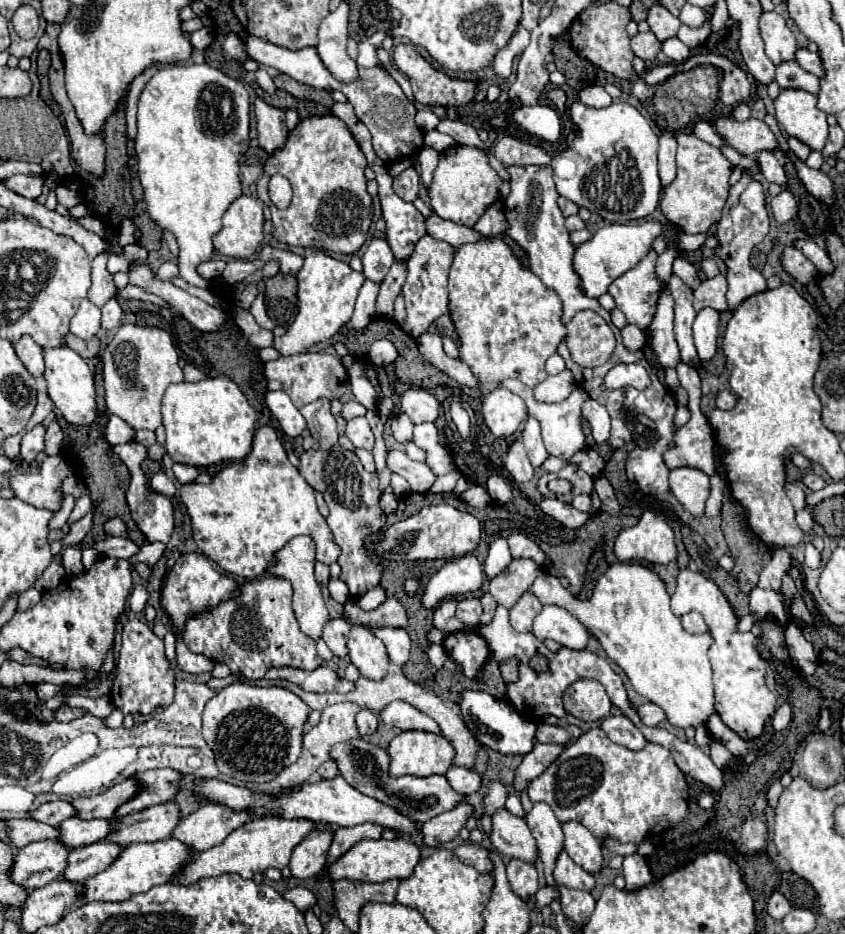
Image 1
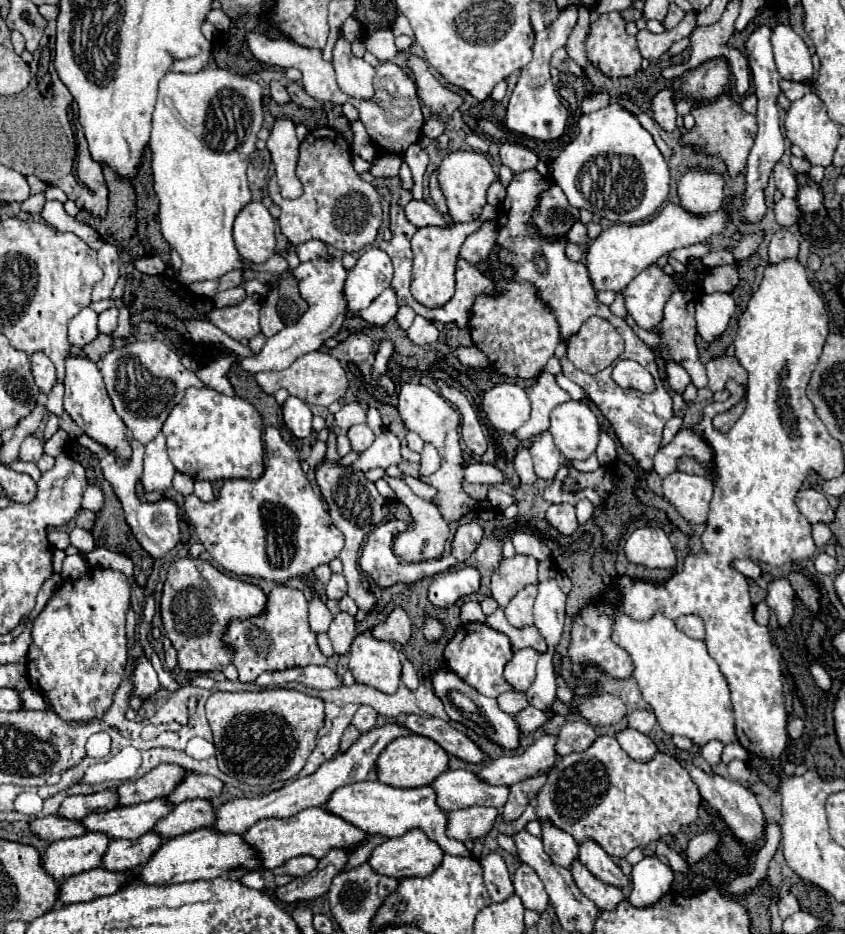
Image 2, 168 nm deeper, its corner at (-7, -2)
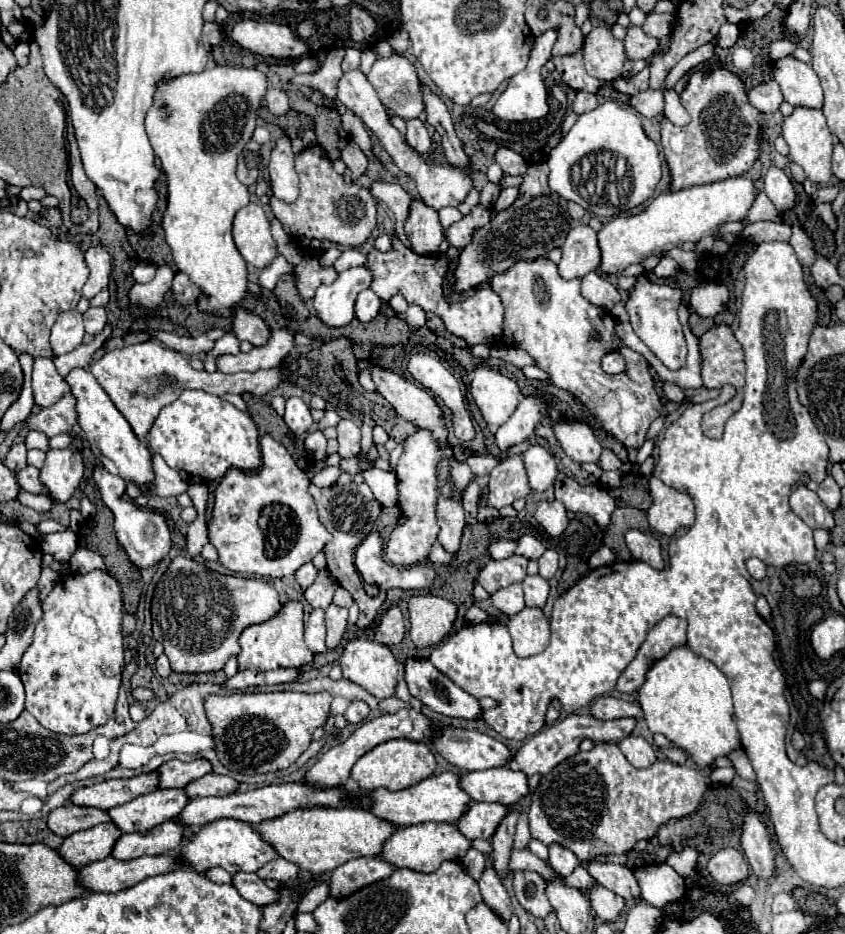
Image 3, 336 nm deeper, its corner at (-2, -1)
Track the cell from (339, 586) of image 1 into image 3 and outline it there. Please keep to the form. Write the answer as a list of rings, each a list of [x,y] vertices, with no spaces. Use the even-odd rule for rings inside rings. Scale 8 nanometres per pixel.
[[[321,570],[315,584],[311,584],[307,590],[305,590],[305,600],[313,606],[313,608],[327,608],[331,604],[331,598],[335,594],[335,588],[337,588],[337,580],[333,578],[333,574],[329,570]]]

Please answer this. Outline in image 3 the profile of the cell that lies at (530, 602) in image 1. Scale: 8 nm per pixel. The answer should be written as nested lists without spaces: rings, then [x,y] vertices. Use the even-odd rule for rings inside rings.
[[[511,584],[507,588],[501,588],[499,592],[491,594],[491,602],[495,608],[499,608],[507,616],[515,616],[525,608],[523,600],[523,586],[521,584]]]

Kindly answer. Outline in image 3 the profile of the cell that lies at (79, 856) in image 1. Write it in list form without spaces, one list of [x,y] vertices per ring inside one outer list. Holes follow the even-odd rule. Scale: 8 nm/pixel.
[[[175,820],[163,822],[155,826],[151,832],[135,832],[123,834],[115,846],[111,856],[117,860],[133,860],[141,856],[173,856],[175,848],[179,848],[179,840],[183,838],[183,826]]]

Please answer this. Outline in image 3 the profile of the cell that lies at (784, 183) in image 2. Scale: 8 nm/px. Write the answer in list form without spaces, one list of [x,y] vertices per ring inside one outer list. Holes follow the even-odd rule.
[[[771,166],[767,170],[767,174],[763,178],[763,192],[771,198],[771,202],[775,204],[775,208],[779,212],[793,208],[793,204],[795,204],[795,188],[793,188],[791,180],[787,178],[787,174],[777,166]]]

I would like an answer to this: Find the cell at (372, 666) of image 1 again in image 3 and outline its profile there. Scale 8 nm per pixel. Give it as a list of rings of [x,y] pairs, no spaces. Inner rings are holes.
[[[365,638],[349,640],[339,658],[339,666],[343,668],[345,680],[359,684],[375,698],[389,698],[395,694],[399,662],[385,644]]]

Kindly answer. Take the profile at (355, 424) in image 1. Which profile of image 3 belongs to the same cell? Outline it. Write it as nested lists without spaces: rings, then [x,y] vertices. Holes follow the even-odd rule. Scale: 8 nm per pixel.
[[[341,420],[337,424],[337,440],[339,440],[339,456],[343,458],[353,458],[359,454],[361,446],[361,430],[355,422],[351,420]]]

